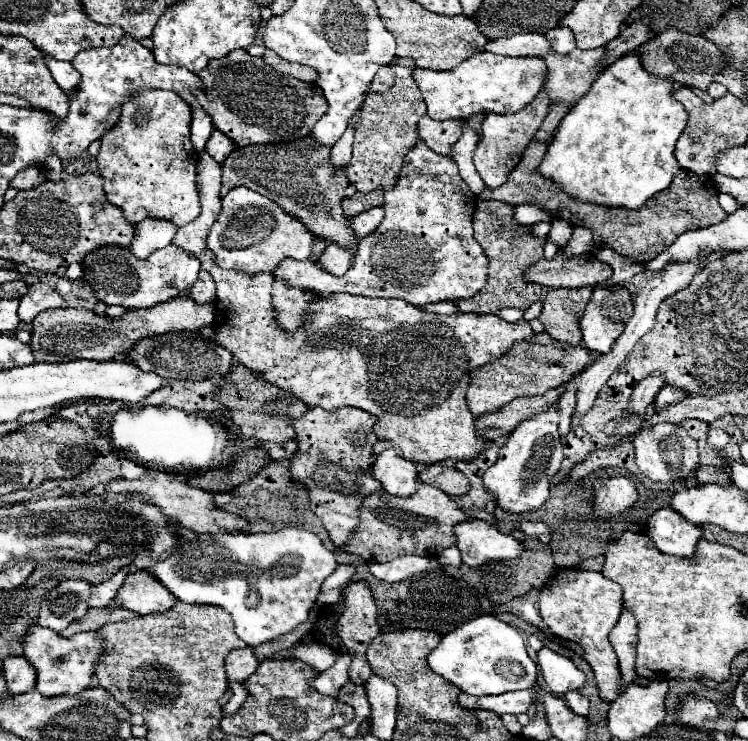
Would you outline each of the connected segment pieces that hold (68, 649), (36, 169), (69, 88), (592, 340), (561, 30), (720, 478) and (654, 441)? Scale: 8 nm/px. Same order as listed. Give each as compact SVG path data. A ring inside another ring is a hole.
M32 624L26 634L26 648L24 656L36 666L38 680L36 688L44 696L56 696L56 694L78 694L90 686L96 658L102 654L102 638L96 638L94 632L80 632L74 636L64 638L62 634L42 628L38 624Z
M32 164L28 168L24 168L22 172L16 174L16 178L12 180L12 188L18 188L18 190L32 190L36 188L38 184L42 184L46 180L46 170L42 164Z
M44 54L44 56L46 56L46 64L48 64L50 72L52 72L54 82L62 88L62 92L66 96L72 96L80 86L80 72L72 66L72 62L54 60L54 58L48 58L48 54Z
M598 286L590 302L586 304L580 328L584 334L584 346L592 352L604 354L612 348L612 342L620 336L624 328L624 318L632 312L632 296L628 288Z
M558 26L558 28L552 28L546 32L552 48L558 52L558 54L568 54L576 48L574 44L574 34L572 30L568 30L566 26Z
M702 466L698 472L696 472L696 478L700 484L710 484L710 482L720 482L720 484L730 484L730 478L726 472L722 470L716 470L712 466Z
M656 424L652 428L642 428L634 436L634 458L642 474L654 482L678 482L686 480L688 474L698 466L698 446L696 440L678 424Z

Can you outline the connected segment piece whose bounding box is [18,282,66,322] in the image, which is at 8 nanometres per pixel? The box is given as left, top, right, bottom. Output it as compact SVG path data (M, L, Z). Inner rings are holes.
M38 282L38 284L32 284L26 296L20 300L18 314L20 314L20 320L30 322L46 308L66 308L66 305L54 288L50 288L46 282Z

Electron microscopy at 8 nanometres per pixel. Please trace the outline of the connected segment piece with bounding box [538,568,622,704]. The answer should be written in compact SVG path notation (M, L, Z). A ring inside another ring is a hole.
M554 568L544 588L540 590L538 610L552 634L564 640L574 640L584 648L584 660L594 670L598 696L608 704L612 704L618 698L620 674L616 668L616 654L608 642L608 632L618 622L618 616L622 612L622 588L604 578L602 572L588 572L578 568Z

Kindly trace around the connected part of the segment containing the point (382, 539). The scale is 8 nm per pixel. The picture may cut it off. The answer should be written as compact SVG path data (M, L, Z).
M418 484L416 492L406 498L390 496L378 490L366 496L358 508L360 524L348 544L340 550L356 554L366 562L390 562L402 554L436 558L444 548L454 546L452 526L468 520L464 510L460 510L442 490L430 484Z

